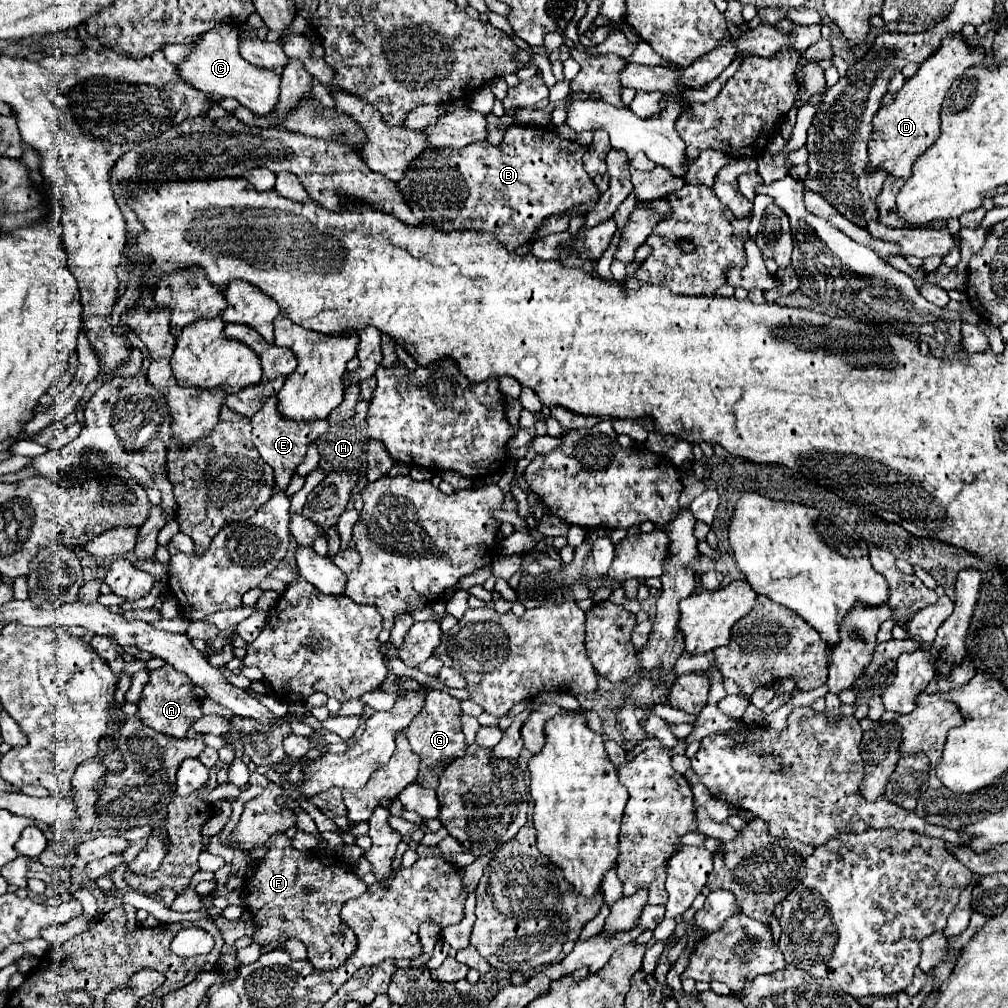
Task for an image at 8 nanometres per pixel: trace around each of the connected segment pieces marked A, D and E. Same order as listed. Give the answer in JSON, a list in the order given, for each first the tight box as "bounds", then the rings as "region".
[{"bounds":[138,665,202,739],"region":[[[170,665],[150,671],[150,679],[144,685],[142,697],[138,701],[138,717],[144,725],[148,725],[150,729],[154,729],[158,733],[164,733],[164,735],[170,735],[176,739],[184,739],[186,731],[192,727],[192,723],[202,717],[200,699],[192,691],[190,677],[186,677],[184,673],[180,673],[176,669],[170,669]]]},{"bounds":[864,35,986,179],"region":[[[964,35],[944,37],[942,47],[936,55],[928,57],[918,73],[904,83],[904,87],[894,93],[892,105],[882,105],[878,113],[872,119],[872,135],[868,141],[868,165],[864,167],[866,173],[870,171],[882,171],[892,177],[908,179],[910,177],[910,165],[914,163],[914,157],[918,153],[926,151],[934,137],[938,137],[938,123],[940,123],[940,109],[942,101],[946,97],[946,91],[954,83],[958,75],[962,75],[968,67],[984,63],[986,53],[984,49],[974,49],[964,43]]]},{"bounds":[250,397,328,491],"region":[[[276,397],[268,399],[266,405],[250,419],[252,423],[252,439],[256,449],[260,451],[262,459],[268,461],[268,465],[274,469],[274,479],[276,479],[276,487],[280,491],[286,491],[286,487],[290,485],[292,475],[296,473],[296,467],[304,461],[306,449],[322,435],[328,431],[328,421],[310,421],[310,425],[290,425],[290,421],[282,421],[282,417],[278,417],[278,411],[274,409],[274,405],[278,403]]]}]

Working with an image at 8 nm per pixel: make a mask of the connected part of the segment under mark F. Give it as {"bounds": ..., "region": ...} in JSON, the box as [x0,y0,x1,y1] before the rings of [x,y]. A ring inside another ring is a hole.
{"bounds":[214,833,366,969],"region":[[[276,833],[276,837],[272,837],[268,843],[268,855],[264,857],[264,861],[260,863],[258,871],[254,877],[244,881],[244,889],[248,893],[246,897],[246,909],[252,913],[254,923],[248,925],[242,919],[240,921],[228,921],[224,917],[214,919],[226,945],[234,945],[236,939],[244,937],[244,935],[254,935],[256,943],[262,945],[270,945],[274,939],[278,939],[282,933],[286,933],[290,939],[296,937],[300,939],[306,947],[308,947],[308,959],[314,967],[318,969],[332,969],[342,965],[342,961],[346,961],[346,957],[350,957],[350,953],[354,953],[354,945],[356,945],[356,935],[354,931],[340,919],[340,909],[344,907],[344,903],[348,899],[360,897],[366,891],[366,885],[360,881],[360,877],[352,871],[350,865],[336,861],[336,859],[320,859],[320,857],[310,857],[308,853],[296,851],[290,845],[290,839],[284,833]],[[304,887],[310,887],[312,891],[306,893]]]}

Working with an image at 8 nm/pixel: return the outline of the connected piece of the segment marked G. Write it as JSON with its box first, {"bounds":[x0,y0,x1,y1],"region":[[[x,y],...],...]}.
{"bounds":[404,691,466,789],"region":[[[430,691],[422,713],[412,721],[412,727],[408,727],[404,731],[412,751],[422,759],[418,779],[416,779],[416,783],[420,787],[438,789],[440,775],[450,765],[450,761],[464,757],[466,743],[464,743],[464,735],[462,735],[460,717],[462,717],[462,709],[460,709],[460,701],[456,697],[452,697],[444,691]]]}

